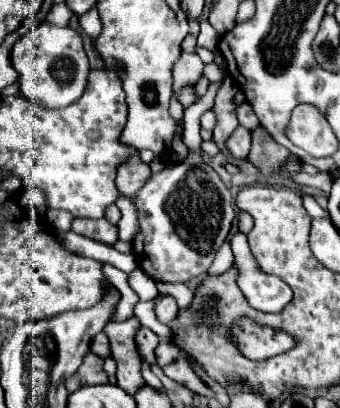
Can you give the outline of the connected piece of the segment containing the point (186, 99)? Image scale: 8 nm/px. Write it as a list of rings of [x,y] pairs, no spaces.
[[[195,84],[183,86],[183,88],[177,92],[177,100],[183,104],[183,108],[187,108],[187,106],[191,106],[195,100],[199,100],[199,96],[197,96],[197,92],[195,92]]]

